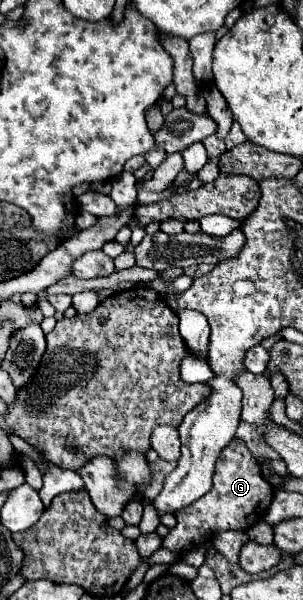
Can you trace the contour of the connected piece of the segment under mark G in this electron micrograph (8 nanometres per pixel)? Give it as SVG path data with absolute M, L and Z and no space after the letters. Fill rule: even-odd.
M233 438L223 452L219 454L215 462L215 474L213 474L213 486L211 490L201 496L199 500L191 502L189 506L175 512L177 526L169 530L169 534L163 538L163 548L175 552L179 560L191 552L195 546L205 546L213 540L215 534L225 530L247 530L249 526L257 524L265 516L265 508L269 508L273 500L273 486L261 476L257 464L251 460L249 448L239 440Z

